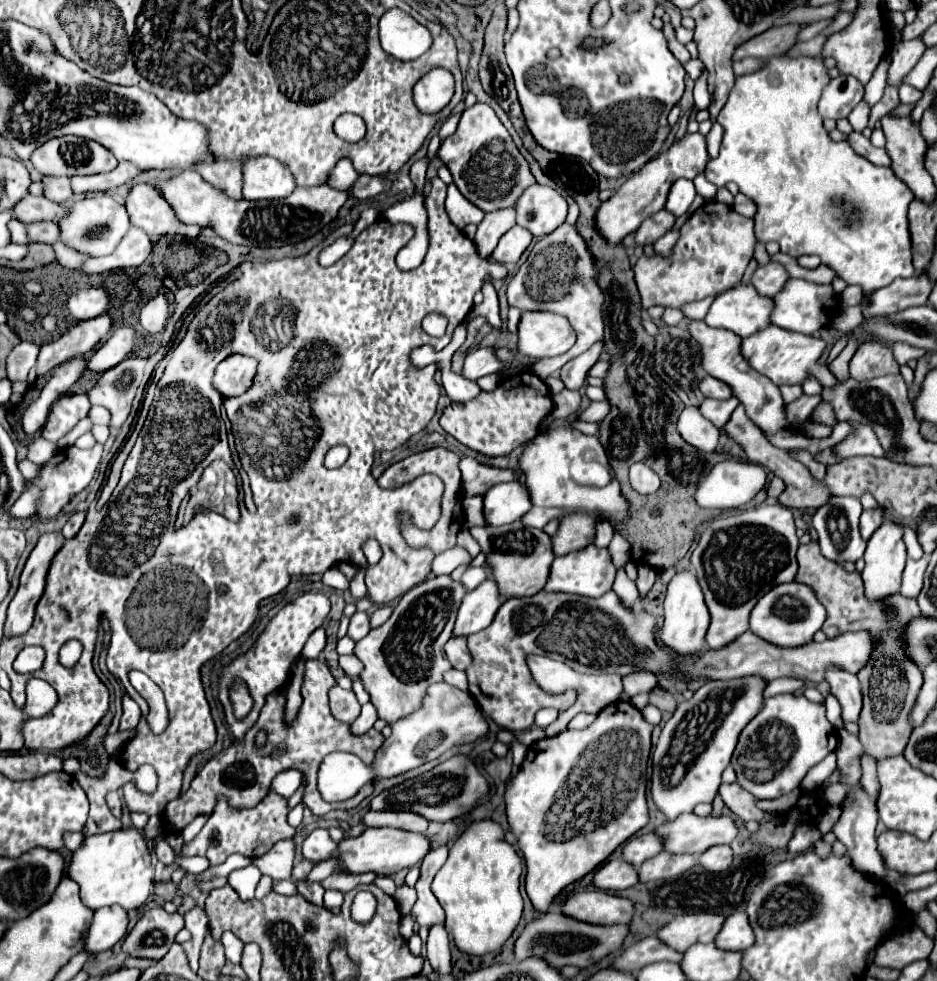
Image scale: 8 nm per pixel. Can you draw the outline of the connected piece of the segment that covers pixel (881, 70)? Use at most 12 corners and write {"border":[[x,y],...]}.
{"border":[[884,57],[864,85],[864,101],[874,107],[882,99],[890,57]]}

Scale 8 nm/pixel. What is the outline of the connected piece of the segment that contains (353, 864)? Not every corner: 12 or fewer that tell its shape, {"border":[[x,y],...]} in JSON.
{"border":[[382,827],[344,837],[340,873],[394,875],[430,851],[424,835]]}

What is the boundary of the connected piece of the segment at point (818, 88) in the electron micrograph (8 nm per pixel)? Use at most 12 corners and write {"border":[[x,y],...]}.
{"border":[[818,59],[736,77],[704,175],[756,239],[872,293],[914,275],[892,173],[836,143]]}

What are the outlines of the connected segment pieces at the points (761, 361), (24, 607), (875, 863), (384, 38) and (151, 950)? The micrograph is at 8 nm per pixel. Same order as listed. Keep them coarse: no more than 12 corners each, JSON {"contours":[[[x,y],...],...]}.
{"contours":[[[776,325],[742,339],[748,365],[776,385],[832,373],[824,341]],[[46,533],[22,569],[4,635],[22,635],[34,621],[50,561],[64,537]],[[852,789],[832,833],[860,873],[888,883],[876,849],[876,803]],[[402,9],[380,19],[382,49],[418,59],[432,37]],[[146,911],[124,941],[132,957],[158,961],[170,951],[184,917]]]}

